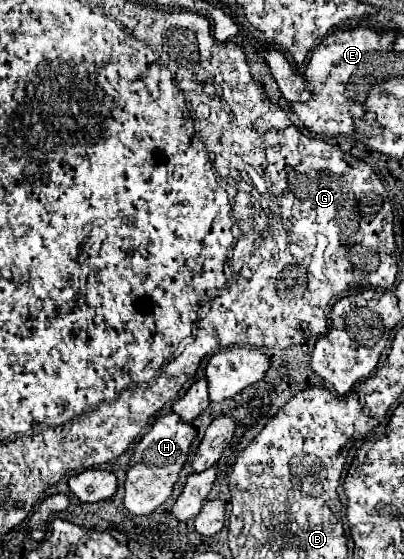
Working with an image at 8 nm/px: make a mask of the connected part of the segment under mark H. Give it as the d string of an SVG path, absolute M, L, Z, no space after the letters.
M167 413L155 419L151 429L139 439L131 453L131 465L123 485L123 505L133 515L153 513L169 495L187 461L187 451L195 437L195 429L183 423L177 413Z

